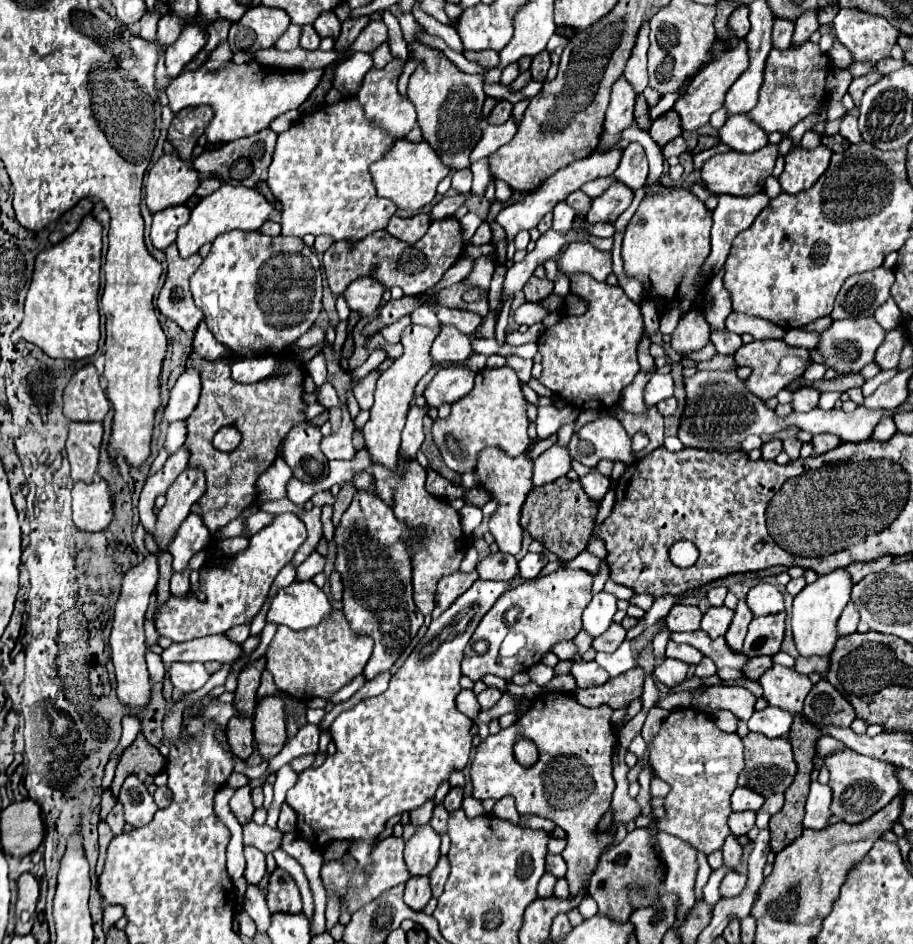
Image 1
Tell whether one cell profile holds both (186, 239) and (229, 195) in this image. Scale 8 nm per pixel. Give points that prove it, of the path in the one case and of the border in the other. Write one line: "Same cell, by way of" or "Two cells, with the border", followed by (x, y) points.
Same cell, by way of (212, 225)

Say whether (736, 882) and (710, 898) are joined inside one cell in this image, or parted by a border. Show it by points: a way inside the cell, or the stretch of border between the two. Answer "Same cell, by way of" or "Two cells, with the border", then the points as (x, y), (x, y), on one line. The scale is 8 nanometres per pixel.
Two cells, with the border (723, 899), (721, 892), (719, 892), (719, 886), (725, 874), (730, 872), (730, 869)

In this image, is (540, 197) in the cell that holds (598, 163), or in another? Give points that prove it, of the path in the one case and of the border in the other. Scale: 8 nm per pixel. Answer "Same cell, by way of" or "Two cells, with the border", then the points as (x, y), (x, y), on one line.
Same cell, by way of (567, 178)

